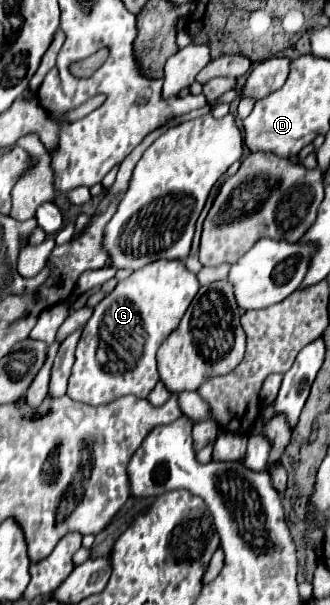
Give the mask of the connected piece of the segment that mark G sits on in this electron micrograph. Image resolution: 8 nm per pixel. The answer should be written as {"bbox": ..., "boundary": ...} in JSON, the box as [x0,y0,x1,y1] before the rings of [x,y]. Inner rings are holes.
{"bbox":[68,259,200,405],"boundary":[[[160,259],[160,263],[148,263],[148,267],[142,267],[140,271],[132,271],[132,275],[130,275],[128,279],[120,281],[120,283],[114,287],[114,291],[108,293],[108,295],[94,307],[92,317],[90,317],[88,323],[84,325],[80,343],[78,343],[78,347],[76,347],[76,361],[74,361],[74,367],[72,367],[70,381],[68,381],[68,395],[70,395],[74,401],[82,401],[82,403],[88,403],[88,405],[104,405],[104,403],[114,401],[114,399],[118,399],[118,397],[122,397],[122,395],[128,395],[128,393],[132,393],[132,395],[136,395],[136,397],[148,397],[148,393],[154,389],[154,385],[156,385],[158,379],[160,379],[160,375],[158,375],[158,371],[156,371],[156,351],[158,351],[160,343],[178,327],[182,315],[186,313],[190,301],[194,299],[194,295],[196,295],[196,291],[198,291],[198,287],[200,287],[198,277],[186,269],[184,261],[178,261],[178,259],[172,259],[172,261]]]}

